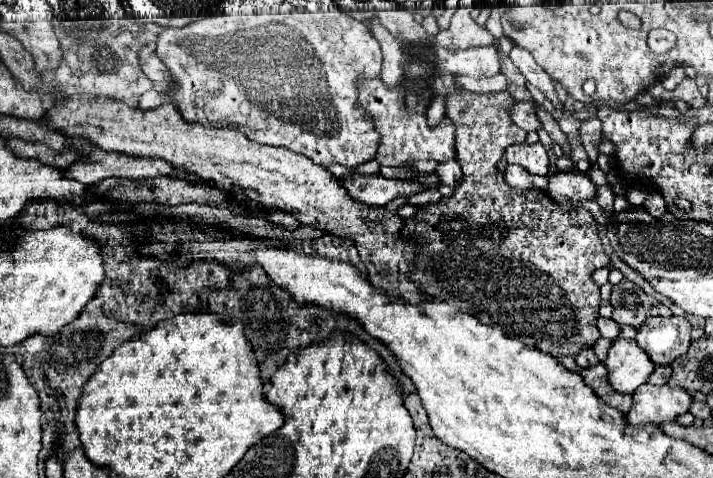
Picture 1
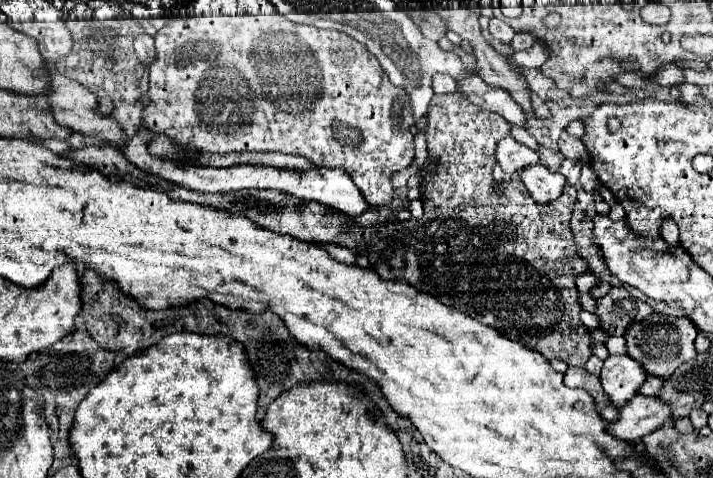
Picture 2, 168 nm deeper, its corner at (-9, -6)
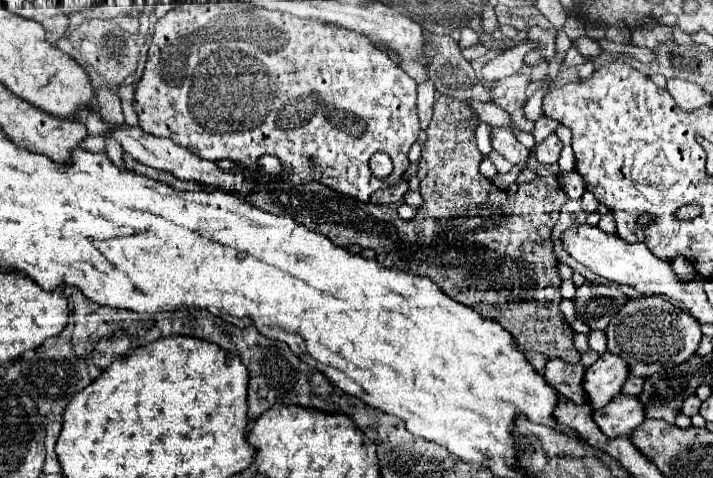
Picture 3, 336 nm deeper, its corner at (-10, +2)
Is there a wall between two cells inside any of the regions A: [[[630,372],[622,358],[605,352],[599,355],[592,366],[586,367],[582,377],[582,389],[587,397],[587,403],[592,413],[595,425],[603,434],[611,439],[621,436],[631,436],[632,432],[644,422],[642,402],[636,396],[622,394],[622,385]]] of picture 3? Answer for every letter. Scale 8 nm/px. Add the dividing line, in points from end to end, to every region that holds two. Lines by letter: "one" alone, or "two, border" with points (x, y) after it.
A: two, border (621, 393), (618, 393), (605, 405), (593, 411)

